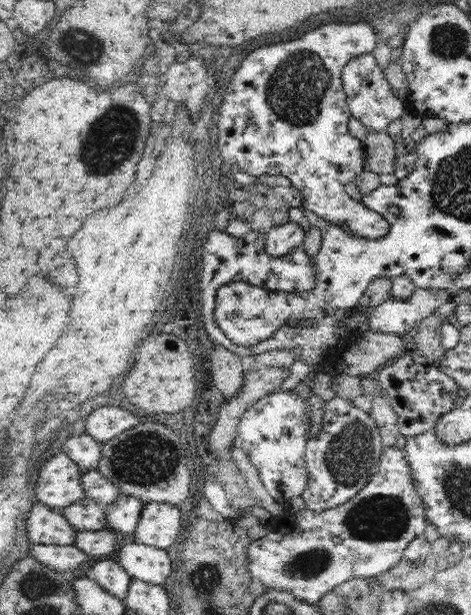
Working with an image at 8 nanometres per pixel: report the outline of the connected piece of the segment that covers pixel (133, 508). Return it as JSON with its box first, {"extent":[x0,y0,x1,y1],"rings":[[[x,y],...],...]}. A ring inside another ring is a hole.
{"extent":[103,496,144,538],"rings":[[[118,496],[110,505],[103,507],[104,530],[116,538],[134,535],[143,506],[144,503],[136,498]]]}

